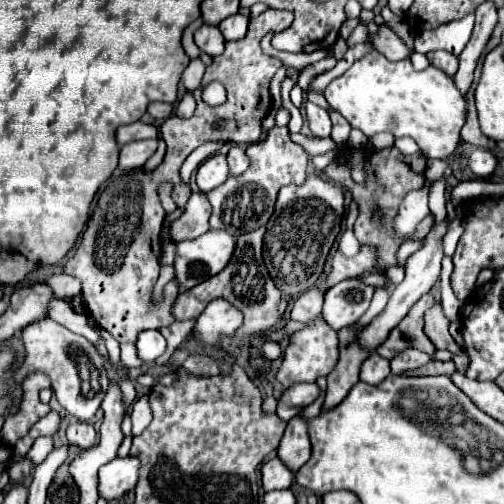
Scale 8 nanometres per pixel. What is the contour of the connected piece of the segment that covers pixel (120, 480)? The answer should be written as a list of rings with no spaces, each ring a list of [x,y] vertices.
[[[114,458],[98,472],[98,494],[104,500],[114,500],[130,492],[138,482],[138,466],[136,458]]]

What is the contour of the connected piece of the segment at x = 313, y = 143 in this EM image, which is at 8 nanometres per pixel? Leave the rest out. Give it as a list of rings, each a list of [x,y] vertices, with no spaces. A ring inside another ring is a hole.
[[[290,133],[290,137],[296,144],[300,144],[309,156],[324,154],[336,147],[331,137],[320,139],[316,137],[306,137],[301,133]]]

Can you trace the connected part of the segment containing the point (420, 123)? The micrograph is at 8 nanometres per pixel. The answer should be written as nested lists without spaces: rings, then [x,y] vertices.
[[[370,48],[370,52],[356,60],[342,76],[334,78],[324,90],[324,98],[336,112],[340,112],[350,122],[352,128],[362,130],[368,138],[378,132],[392,132],[396,138],[410,136],[416,140],[420,150],[428,154],[428,158],[450,158],[450,154],[456,150],[456,144],[460,142],[460,130],[466,122],[464,96],[458,94],[458,88],[448,74],[434,66],[418,72],[408,58],[406,62],[390,62],[376,48]]]

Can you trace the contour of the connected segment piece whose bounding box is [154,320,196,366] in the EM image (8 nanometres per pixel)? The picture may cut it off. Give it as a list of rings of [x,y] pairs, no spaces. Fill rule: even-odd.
[[[184,320],[184,322],[174,322],[174,324],[170,324],[168,328],[162,328],[160,332],[164,334],[164,338],[168,340],[168,348],[166,348],[166,352],[154,362],[154,364],[158,364],[158,366],[162,366],[162,364],[166,364],[168,360],[170,360],[170,356],[174,354],[174,350],[180,346],[180,342],[192,332],[192,328],[194,328],[194,322],[196,320]]]

